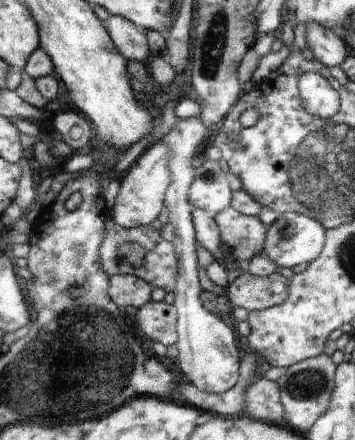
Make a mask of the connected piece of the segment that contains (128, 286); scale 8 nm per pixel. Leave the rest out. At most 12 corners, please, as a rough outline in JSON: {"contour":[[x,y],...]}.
{"contour":[[133,275],[110,278],[110,297],[139,308],[153,286]]}

